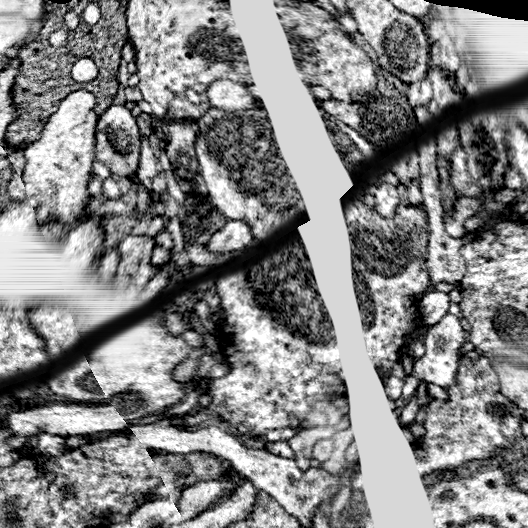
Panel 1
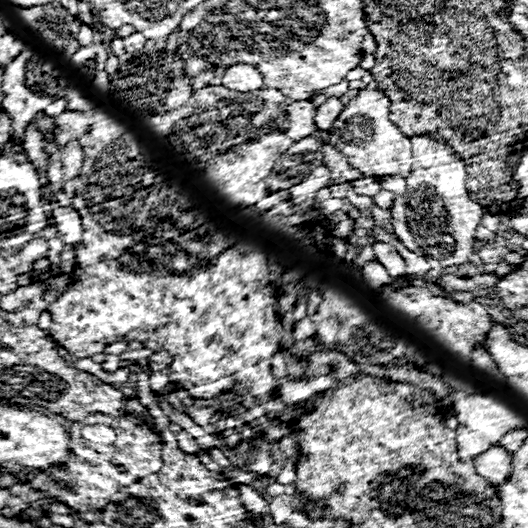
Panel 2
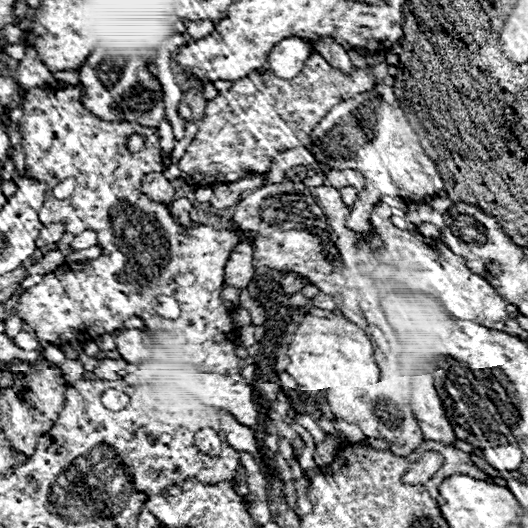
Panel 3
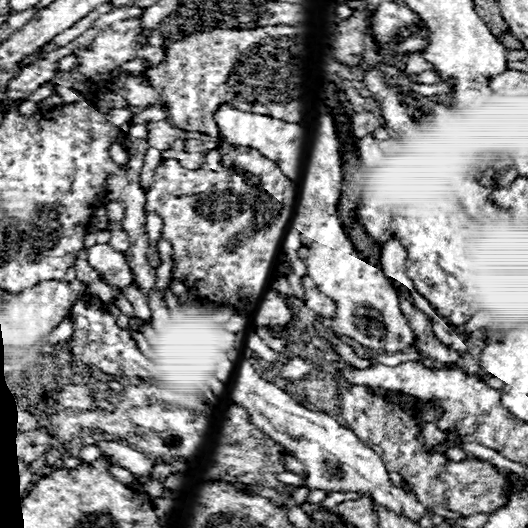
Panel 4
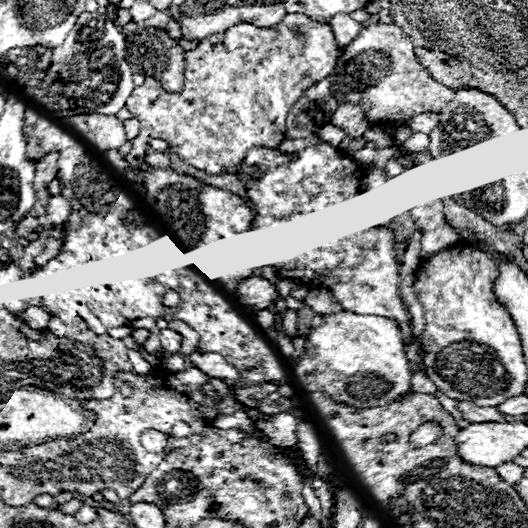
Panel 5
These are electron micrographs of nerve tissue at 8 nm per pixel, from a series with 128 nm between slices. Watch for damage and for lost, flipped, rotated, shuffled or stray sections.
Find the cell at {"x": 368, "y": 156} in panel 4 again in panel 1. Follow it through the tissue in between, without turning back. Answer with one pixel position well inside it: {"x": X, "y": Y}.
{"x": 61, "y": 338}

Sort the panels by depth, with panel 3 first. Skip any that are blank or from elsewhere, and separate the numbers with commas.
3, 5, 2, 1, 4

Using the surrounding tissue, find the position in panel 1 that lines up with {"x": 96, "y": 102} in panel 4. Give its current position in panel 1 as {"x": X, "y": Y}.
{"x": 449, "y": 206}

